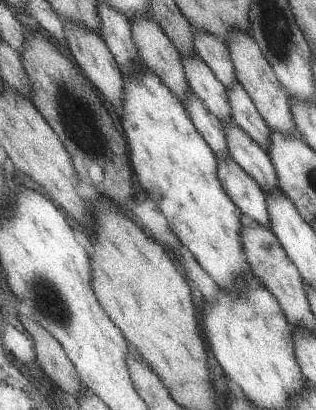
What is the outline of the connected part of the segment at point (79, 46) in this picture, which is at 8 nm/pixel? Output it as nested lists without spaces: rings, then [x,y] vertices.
[[[61,19],[63,20],[65,34],[65,51],[76,60],[78,68],[100,92],[100,95],[104,96],[106,103],[111,102],[119,112],[119,106],[123,99],[123,74],[112,53],[108,50],[105,40],[97,32],[86,28],[84,25],[77,25],[68,19]]]

